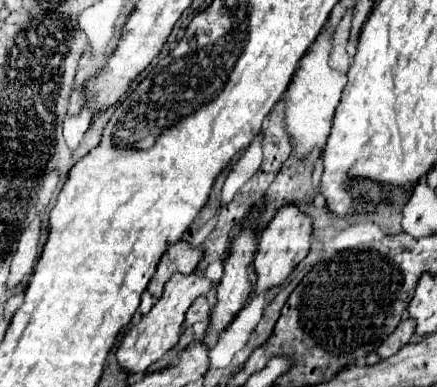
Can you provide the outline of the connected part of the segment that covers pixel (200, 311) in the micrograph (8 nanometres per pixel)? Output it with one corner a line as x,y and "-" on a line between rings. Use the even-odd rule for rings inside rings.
199,296
199,300
197,300
195,304
191,304
191,306
189,306
187,316
185,316
185,324
193,326
195,322
199,322
199,320
207,318
207,316
209,316
209,312
211,312
211,306
209,306
209,302
207,302
207,296

